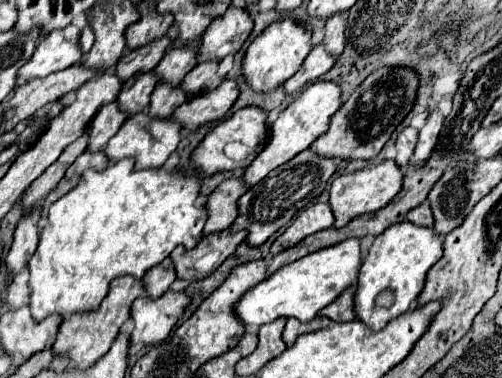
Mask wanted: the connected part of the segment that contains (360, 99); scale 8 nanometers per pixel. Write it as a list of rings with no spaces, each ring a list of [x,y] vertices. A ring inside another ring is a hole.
[[[381,68],[365,78],[363,86],[355,90],[349,100],[333,114],[329,130],[309,146],[323,158],[341,158],[341,160],[369,160],[379,154],[385,142],[391,138],[393,130],[409,114],[415,92],[417,76],[411,68]]]

